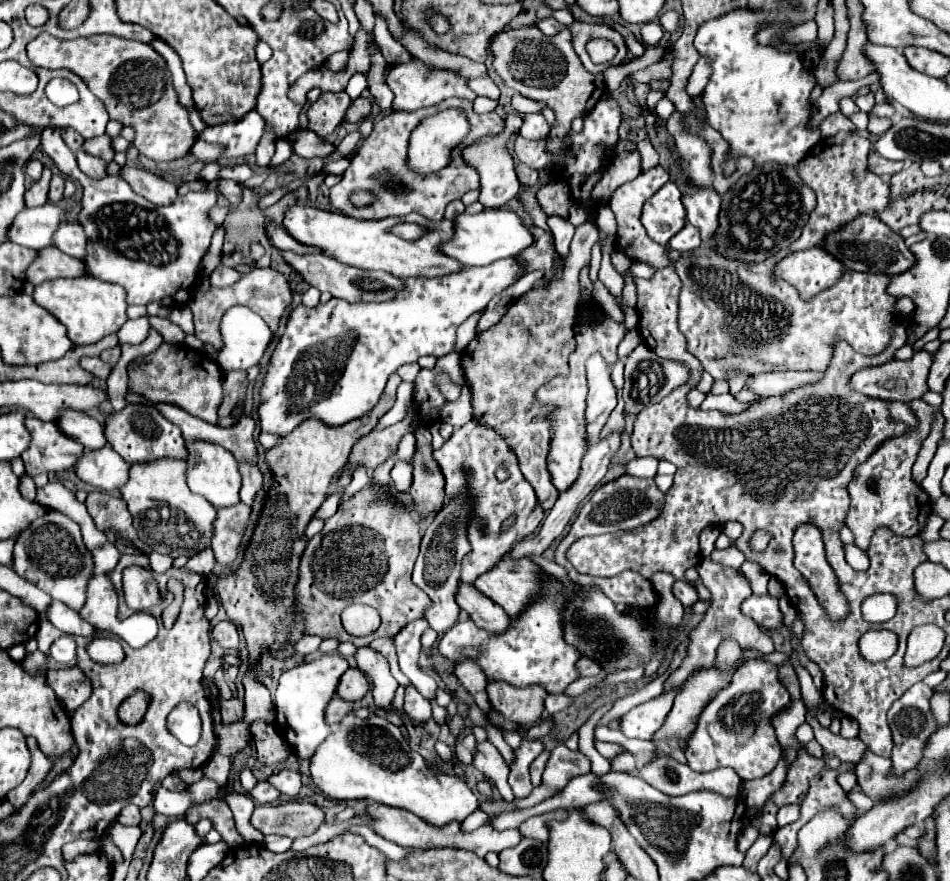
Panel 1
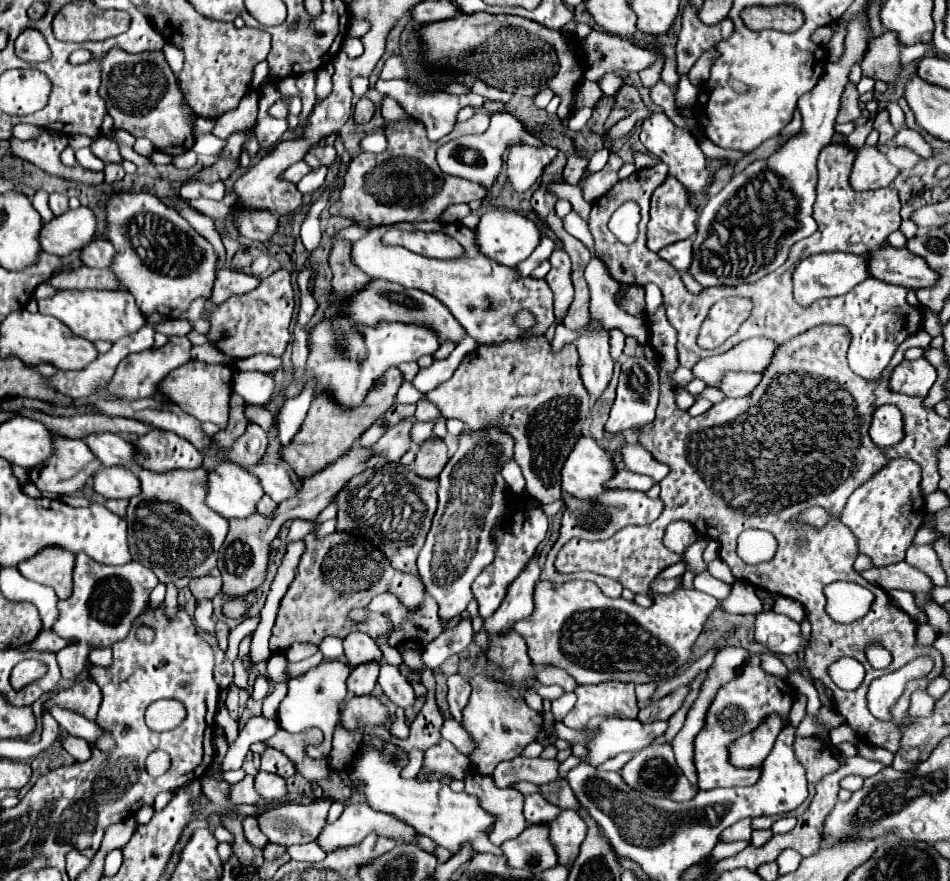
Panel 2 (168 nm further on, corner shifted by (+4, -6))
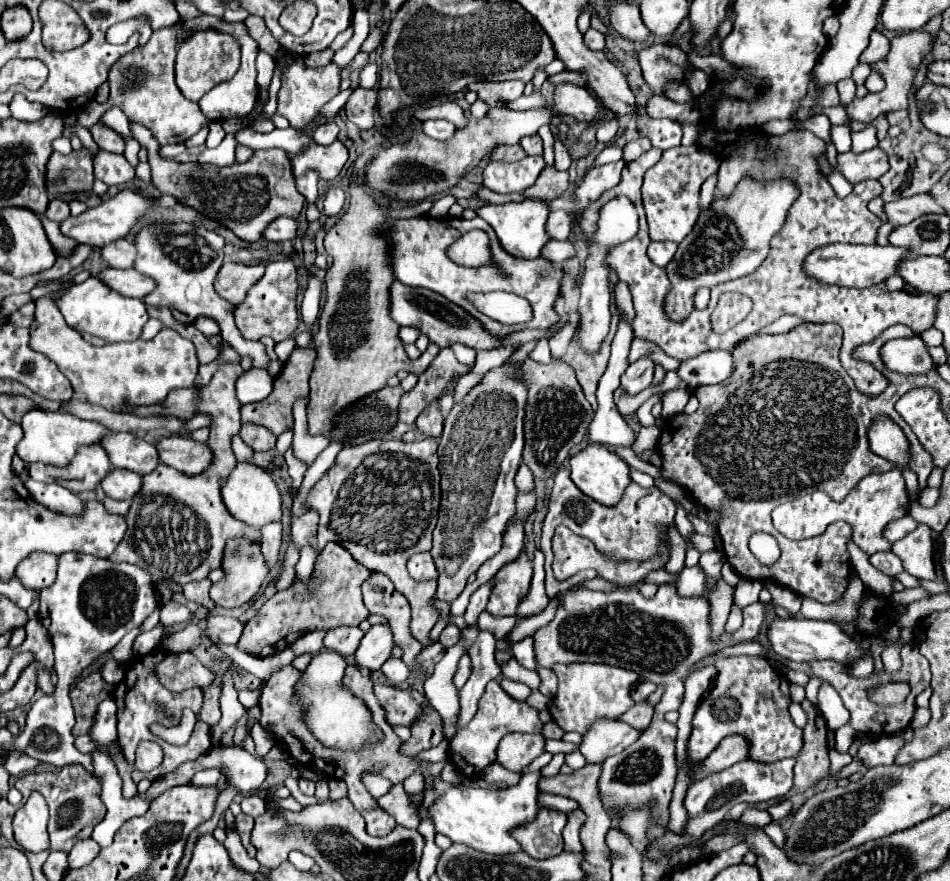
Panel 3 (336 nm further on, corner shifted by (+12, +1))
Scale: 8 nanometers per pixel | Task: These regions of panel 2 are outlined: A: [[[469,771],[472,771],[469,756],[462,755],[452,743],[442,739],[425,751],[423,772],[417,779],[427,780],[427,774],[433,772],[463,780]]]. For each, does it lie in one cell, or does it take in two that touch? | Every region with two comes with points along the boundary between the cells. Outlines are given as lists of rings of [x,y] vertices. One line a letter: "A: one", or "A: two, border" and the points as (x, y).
A: one

